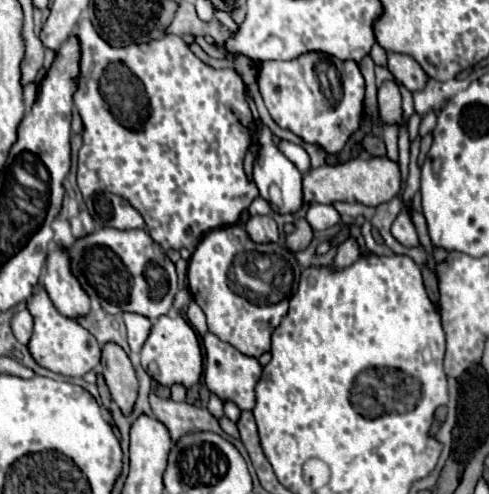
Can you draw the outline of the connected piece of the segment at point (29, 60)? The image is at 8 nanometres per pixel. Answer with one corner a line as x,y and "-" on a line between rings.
32,20
24,28
24,40
26,40
26,56
22,60
22,84
28,84
36,78
44,62
44,52
46,52
42,40
32,32

